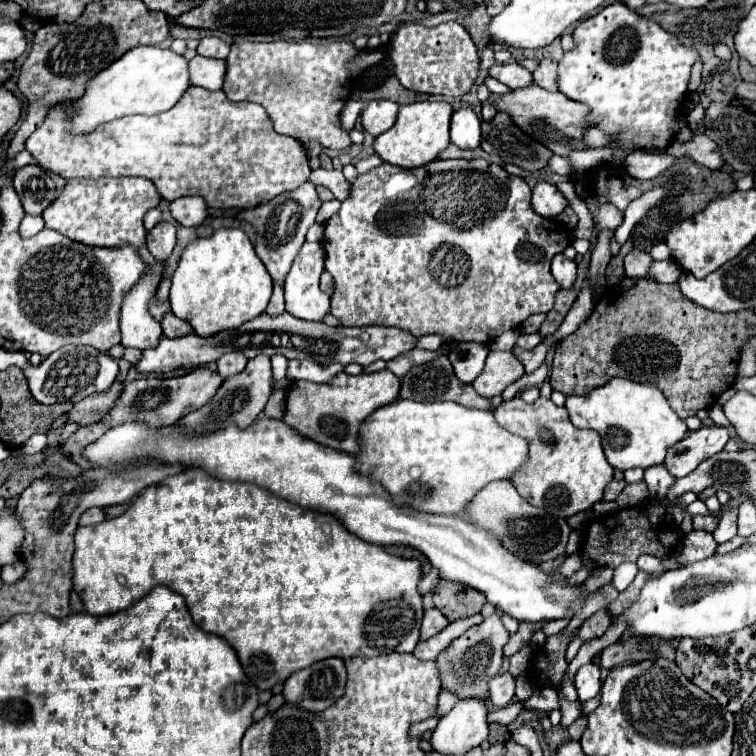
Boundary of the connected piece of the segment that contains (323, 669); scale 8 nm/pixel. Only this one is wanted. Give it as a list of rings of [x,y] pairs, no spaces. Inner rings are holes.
[[[327,658],[291,674],[283,686],[283,698],[287,704],[317,714],[343,696],[345,682],[347,672],[343,660]]]

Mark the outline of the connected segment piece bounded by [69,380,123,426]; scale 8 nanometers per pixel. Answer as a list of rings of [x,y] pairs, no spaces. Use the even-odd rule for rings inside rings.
[[[115,380],[111,384],[111,390],[105,390],[103,394],[91,394],[91,396],[83,398],[69,412],[69,420],[77,422],[79,426],[87,426],[87,424],[95,424],[95,422],[103,420],[103,416],[111,410],[111,406],[121,396],[121,390],[123,390],[123,382]]]

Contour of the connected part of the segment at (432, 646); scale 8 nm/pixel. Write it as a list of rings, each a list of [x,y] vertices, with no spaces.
[[[475,614],[471,618],[463,618],[463,620],[457,620],[457,622],[451,622],[443,632],[439,632],[437,636],[433,636],[431,640],[425,640],[425,642],[419,642],[413,650],[413,656],[419,658],[419,660],[435,660],[439,650],[443,650],[447,644],[451,644],[457,636],[461,636],[465,630],[469,630],[471,626],[479,624],[483,620],[481,614]]]

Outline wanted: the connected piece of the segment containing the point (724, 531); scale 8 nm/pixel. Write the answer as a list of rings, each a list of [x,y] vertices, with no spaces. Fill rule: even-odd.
[[[733,506],[733,508],[727,508],[727,518],[721,516],[721,524],[713,532],[713,538],[717,544],[723,544],[737,534],[737,514],[739,514],[739,506]]]

